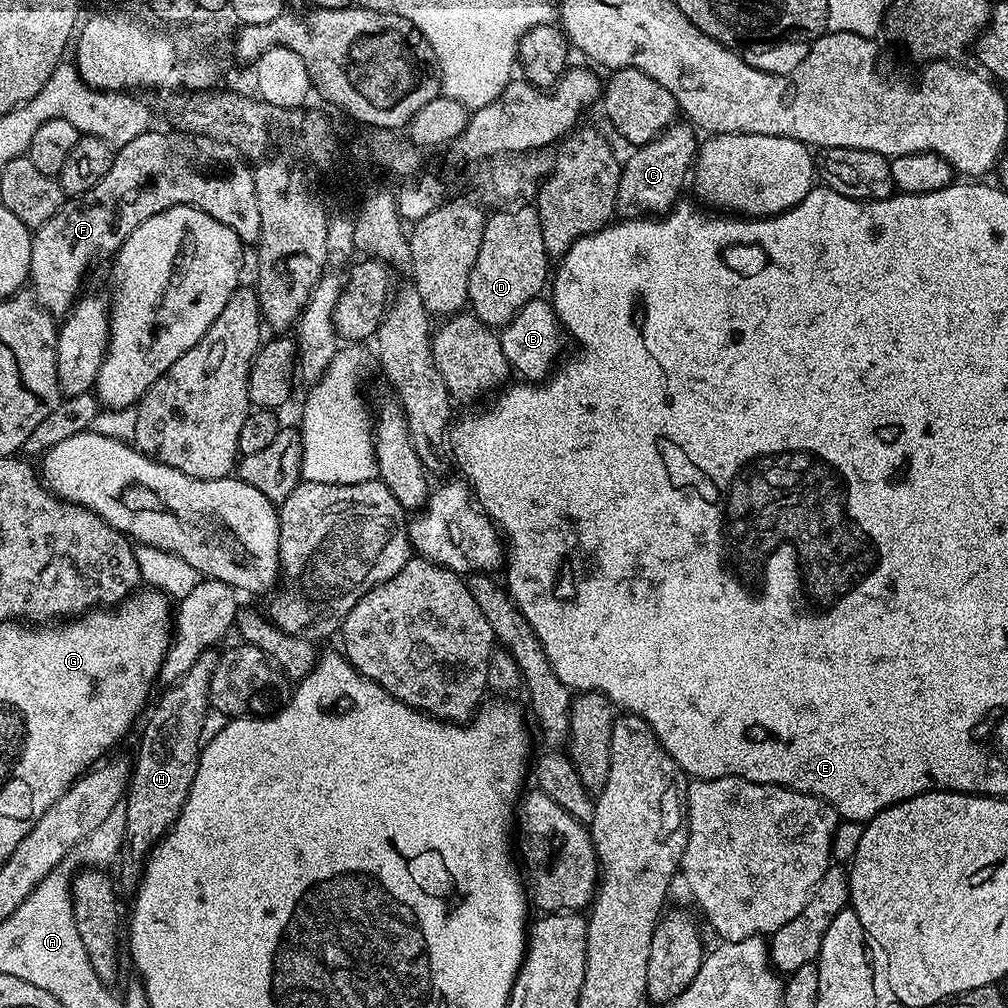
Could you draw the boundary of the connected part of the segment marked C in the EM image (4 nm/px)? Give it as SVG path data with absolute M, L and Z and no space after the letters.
M673 122L665 132L639 145L629 160L623 161L618 182L616 216L620 220L660 218L672 211L681 199L680 191L688 184L698 153L698 132L691 123Z

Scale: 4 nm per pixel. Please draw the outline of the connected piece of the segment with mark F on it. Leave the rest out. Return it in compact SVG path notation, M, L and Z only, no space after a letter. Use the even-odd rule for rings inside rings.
M181 130L156 131L138 134L138 138L126 142L126 146L115 149L112 169L106 178L86 194L65 199L58 214L35 229L28 271L30 292L36 303L53 318L63 318L72 311L74 301L81 295L80 283L92 259L107 244L119 245L122 238L146 222L146 218L167 208L190 204L233 228L245 245L255 245L259 241L262 218L258 214L258 194L254 194L256 178L253 169L247 163L239 162L221 176L203 176L196 172L200 167L234 163L238 160L235 149L214 138L189 135ZM156 172L168 172L168 180Z

